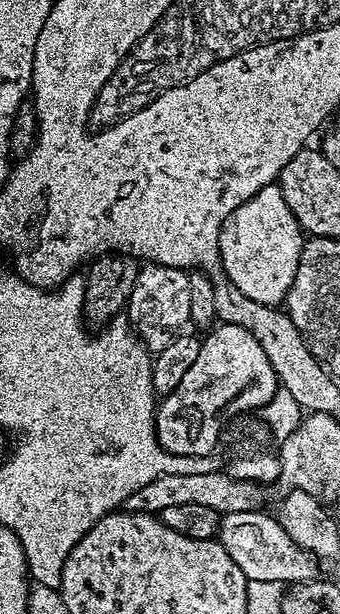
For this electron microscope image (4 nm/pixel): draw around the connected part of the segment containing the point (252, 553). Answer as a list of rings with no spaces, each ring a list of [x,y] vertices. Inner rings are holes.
[[[265,509],[224,512],[221,515],[219,542],[227,553],[231,553],[231,561],[243,569],[249,581],[275,581],[292,585],[318,578],[318,560],[290,537],[276,514],[268,515]]]

